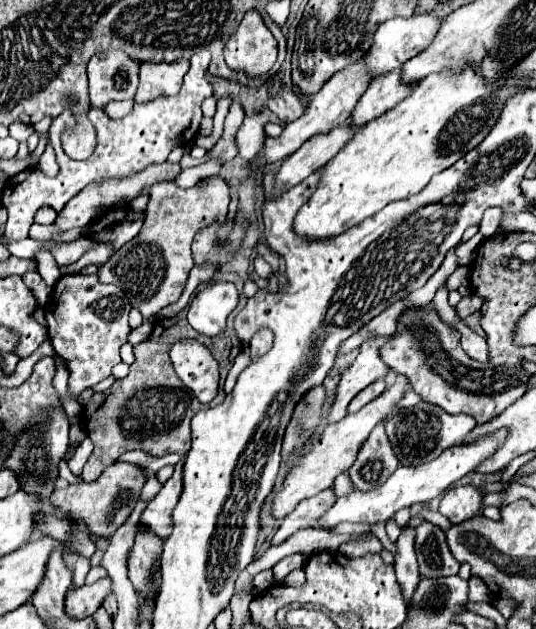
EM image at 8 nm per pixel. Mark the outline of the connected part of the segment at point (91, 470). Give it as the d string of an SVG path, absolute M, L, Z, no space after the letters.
M239 291L239 302L235 311L229 315L227 329L223 335L217 337L205 337L197 333L187 322L187 312L189 305L183 311L179 311L175 317L169 319L157 319L153 333L147 341L139 343L133 347L135 351L135 363L129 369L129 375L125 379L117 379L109 391L105 391L105 399L95 395L83 411L83 423L87 427L87 435L91 437L95 449L91 457L87 459L83 467L83 481L91 483L95 481L105 467L115 463L121 453L131 451L131 449L143 449L151 455L167 455L167 453L177 453L181 457L187 455L191 447L191 417L199 411L199 401L191 399L191 403L185 407L185 387L179 377L175 377L175 369L169 359L169 351L173 343L181 339L195 339L203 343L215 361L219 363L221 369L221 383L227 377L233 357L237 351L241 351L241 343L235 335L234 319L237 311L241 311L247 303L247 297L243 291Z

